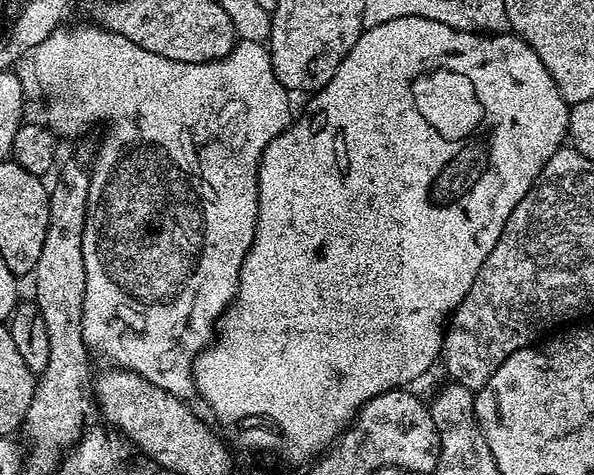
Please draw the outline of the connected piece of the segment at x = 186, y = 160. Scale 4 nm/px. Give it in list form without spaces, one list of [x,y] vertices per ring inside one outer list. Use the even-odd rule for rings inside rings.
[[[61,25],[56,31],[51,32],[46,41],[42,41],[40,45],[31,52],[32,67],[36,70],[36,79],[42,86],[48,90],[50,101],[48,103],[48,119],[47,126],[51,127],[57,136],[63,135],[80,135],[87,129],[91,123],[105,123],[108,126],[108,132],[104,135],[104,144],[100,147],[100,152],[94,155],[94,162],[90,167],[90,189],[88,190],[88,208],[86,209],[86,223],[84,225],[84,236],[82,237],[82,257],[86,265],[86,293],[84,294],[84,316],[80,322],[84,327],[84,339],[88,342],[89,348],[93,352],[101,351],[108,359],[113,359],[113,364],[119,365],[125,371],[133,371],[142,377],[146,377],[146,381],[150,381],[154,385],[158,385],[158,389],[166,389],[170,393],[177,395],[179,399],[187,400],[188,394],[191,396],[194,391],[192,381],[192,363],[197,355],[212,342],[214,332],[218,327],[218,320],[223,315],[224,310],[228,308],[228,304],[236,295],[238,289],[238,281],[240,280],[240,270],[242,269],[242,261],[246,257],[246,253],[250,249],[250,245],[254,241],[254,233],[256,232],[256,222],[258,221],[258,169],[260,168],[260,158],[266,149],[266,145],[270,145],[270,141],[274,141],[274,137],[278,137],[278,133],[282,133],[293,122],[292,103],[290,93],[278,81],[278,77],[274,73],[274,65],[272,64],[272,53],[263,43],[255,43],[254,41],[240,41],[233,47],[232,52],[226,57],[217,59],[210,63],[179,63],[178,61],[170,61],[166,57],[158,57],[154,53],[150,53],[146,49],[142,49],[138,45],[134,45],[134,41],[130,41],[126,37],[122,37],[113,31],[107,31],[105,27],[99,25],[91,25],[92,27],[67,27]],[[92,71],[128,71],[125,75],[120,75],[117,79],[108,79],[104,83],[104,87],[100,87],[96,91],[96,96],[92,99]]]

